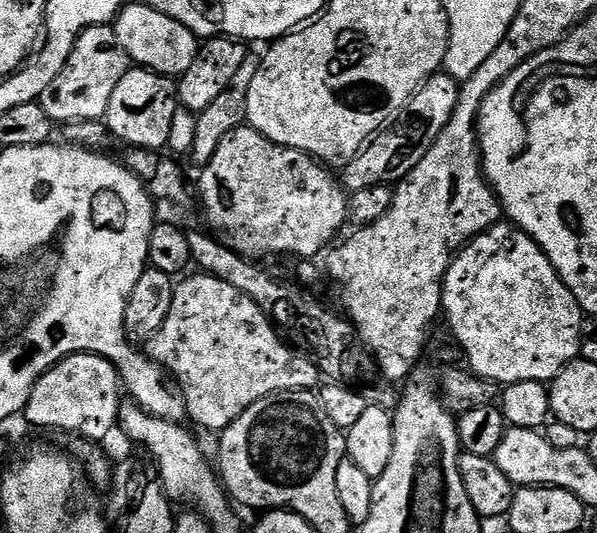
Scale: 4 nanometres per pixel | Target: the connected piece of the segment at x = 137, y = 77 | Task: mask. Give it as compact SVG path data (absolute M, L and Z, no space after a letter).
M127 67L126 72L116 82L112 98L108 98L108 110L104 123L123 145L135 144L141 148L165 149L168 134L172 130L172 118L180 111L176 84L171 77L151 72L148 68Z

